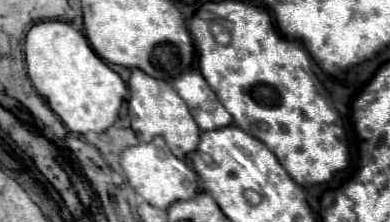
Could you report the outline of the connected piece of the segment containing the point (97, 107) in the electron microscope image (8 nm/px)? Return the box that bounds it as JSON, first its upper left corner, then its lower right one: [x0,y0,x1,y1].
[24,20,126,134]

